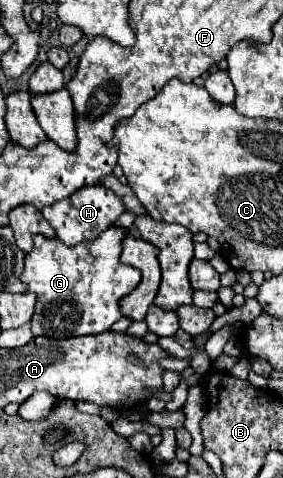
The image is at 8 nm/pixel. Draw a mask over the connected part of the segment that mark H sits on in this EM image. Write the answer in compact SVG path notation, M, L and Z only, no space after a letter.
M102 185L82 187L78 193L42 209L42 215L54 227L58 239L62 239L70 247L78 245L82 241L96 239L102 231L106 231L110 225L114 225L114 221L122 213L124 213L124 203L116 197L116 193L112 193L110 189L106 189Z

